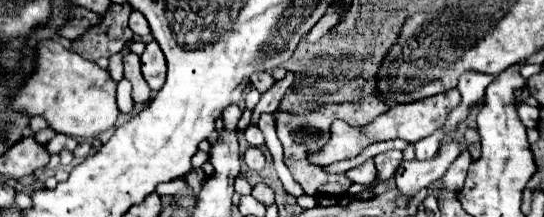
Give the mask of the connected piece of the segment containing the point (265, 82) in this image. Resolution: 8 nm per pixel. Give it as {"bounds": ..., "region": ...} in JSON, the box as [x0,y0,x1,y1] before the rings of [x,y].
{"bounds":[250,73,274,93],"region":[[[258,73],[258,75],[252,75],[250,77],[250,85],[254,87],[254,89],[258,89],[260,93],[266,93],[272,85],[274,85],[274,79],[272,79],[272,75],[270,73]]]}

